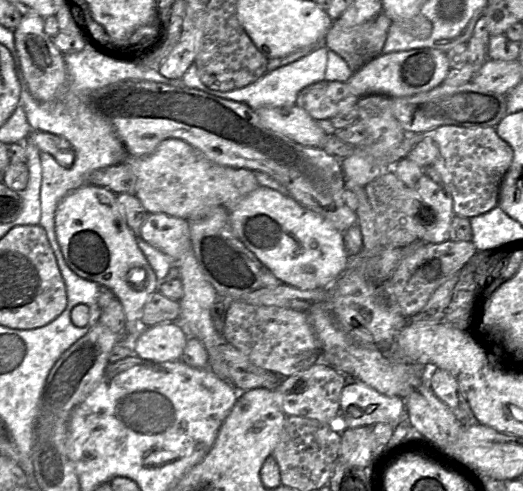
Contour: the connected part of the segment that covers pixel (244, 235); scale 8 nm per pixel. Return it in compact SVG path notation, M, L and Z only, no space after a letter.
M259 186L229 215L239 240L282 284L300 290L326 288L348 268L351 258L345 249L343 233L291 196Z

